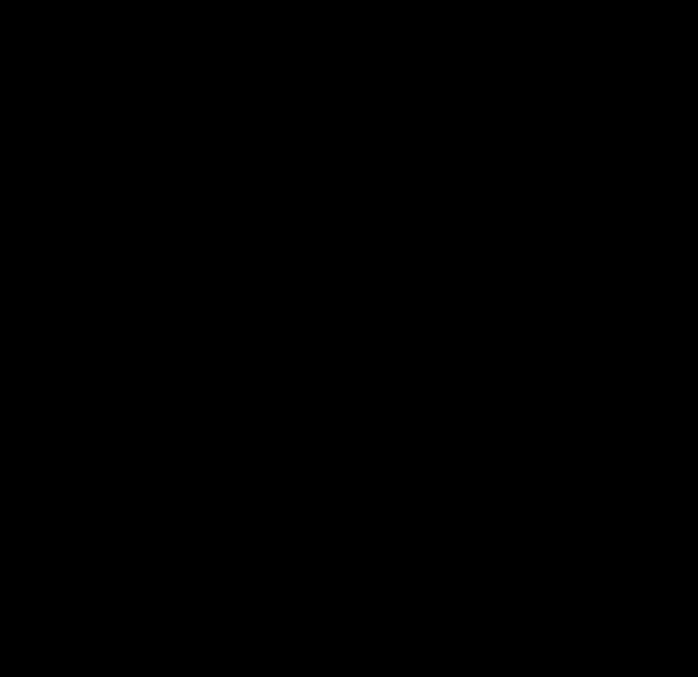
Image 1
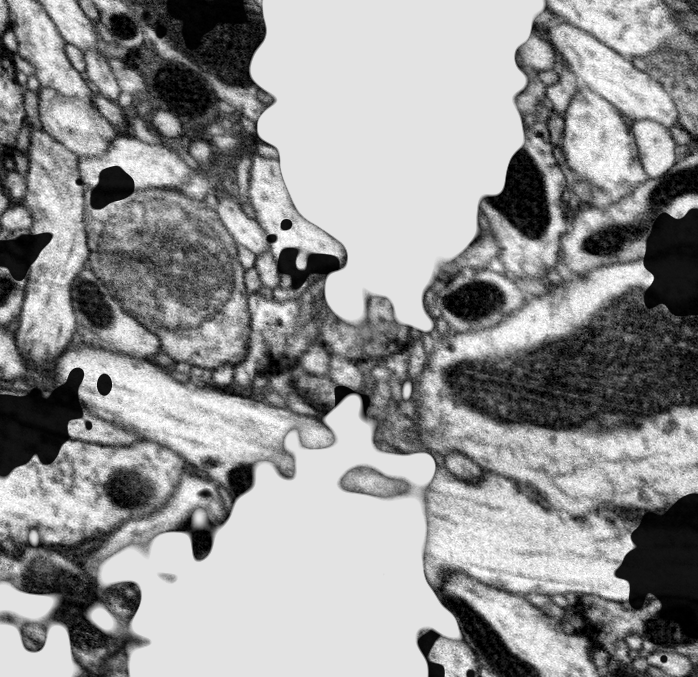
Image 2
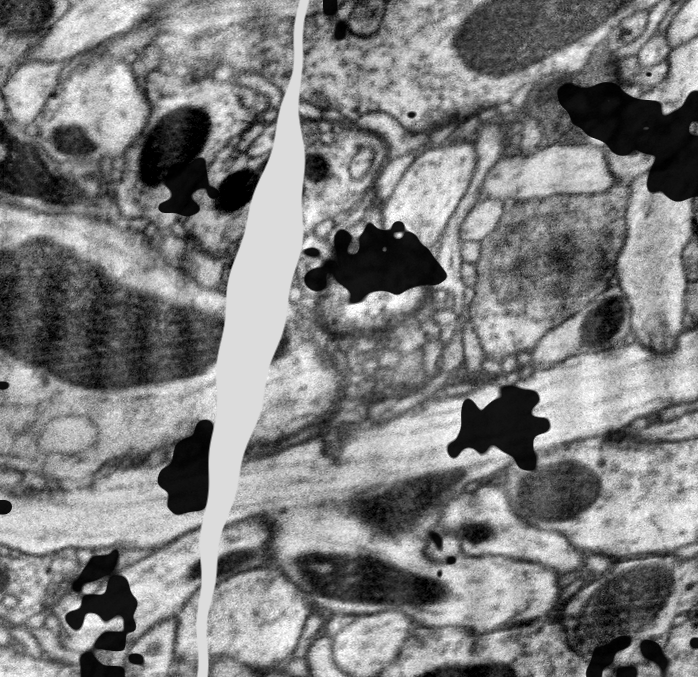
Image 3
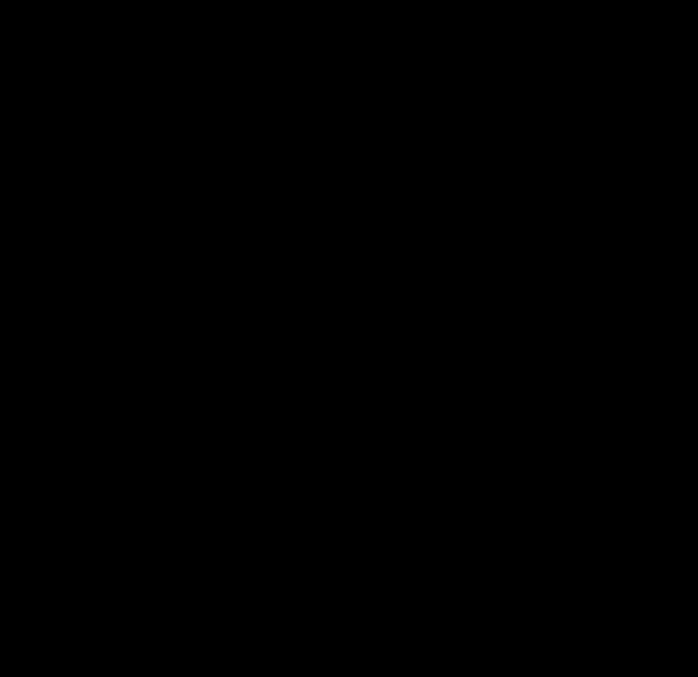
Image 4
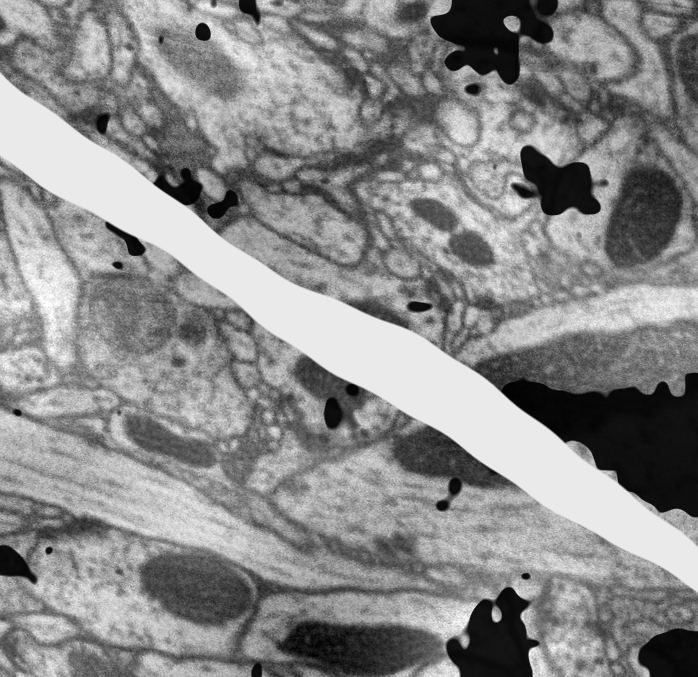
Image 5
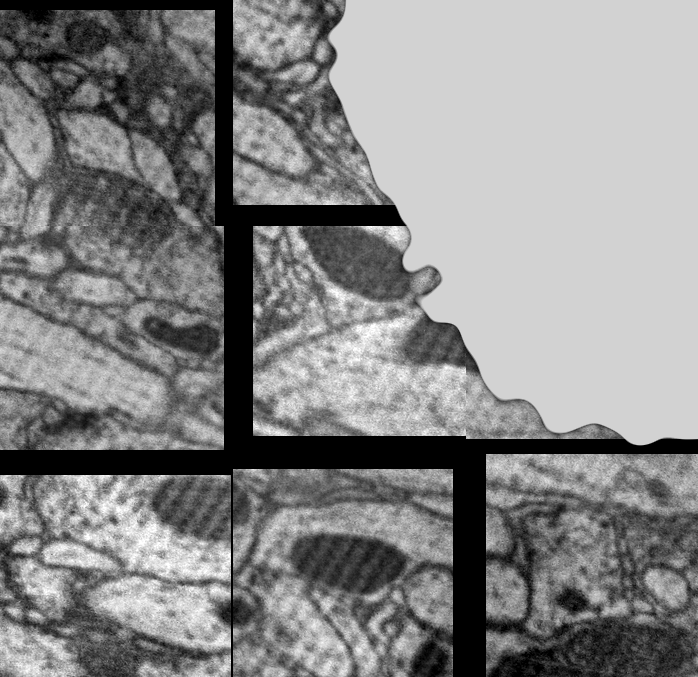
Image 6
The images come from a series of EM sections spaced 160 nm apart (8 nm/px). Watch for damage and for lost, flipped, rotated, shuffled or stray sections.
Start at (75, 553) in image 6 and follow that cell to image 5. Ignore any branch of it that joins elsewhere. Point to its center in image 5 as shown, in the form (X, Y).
(50, 628)

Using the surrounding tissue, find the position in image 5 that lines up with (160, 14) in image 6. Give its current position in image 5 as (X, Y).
(192, 71)

